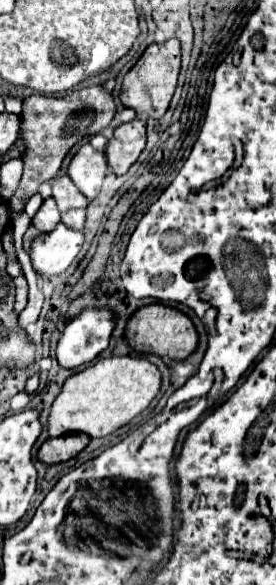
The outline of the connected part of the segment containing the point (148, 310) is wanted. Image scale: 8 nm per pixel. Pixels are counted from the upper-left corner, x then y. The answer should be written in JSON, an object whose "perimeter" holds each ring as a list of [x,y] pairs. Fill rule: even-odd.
{"perimeter":[[[149,304],[139,308],[131,316],[125,336],[139,354],[155,354],[169,360],[185,360],[189,354],[197,350],[197,344],[199,344],[199,334],[191,318],[165,304]],[[145,346],[147,346],[147,352],[145,352]]]}

